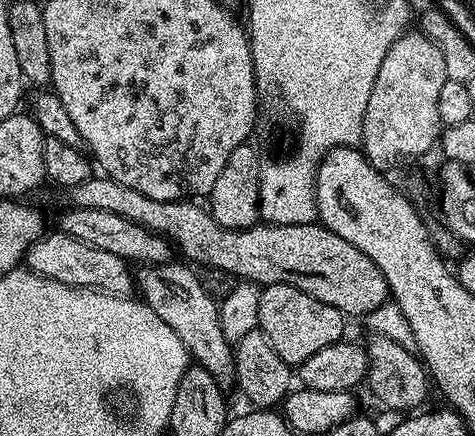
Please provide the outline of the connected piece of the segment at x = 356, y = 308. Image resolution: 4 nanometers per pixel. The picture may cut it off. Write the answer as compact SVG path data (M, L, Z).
M94 174L89 177L87 182L79 182L79 186L68 189L67 196L69 196L68 203L72 205L72 207L86 208L87 210L109 210L111 214L119 214L119 218L127 218L147 230L159 233L173 245L174 249L176 249L180 255L182 252L182 254L186 256L182 256L186 261L192 262L194 265L206 264L207 267L218 268L219 271L226 272L229 276L237 276L233 278L236 278L238 281L248 282L258 286L264 286L266 284L286 284L287 286L295 286L299 290L311 294L311 298L319 298L319 302L327 302L327 306L335 306L335 310L345 313L346 317L349 318L353 318L353 316L366 318L373 310L377 310L379 306L383 306L385 301L390 299L389 287L383 278L383 274L379 270L379 266L375 266L375 262L371 262L371 258L367 258L367 254L363 254L363 250L355 250L355 246L351 246L351 242L346 242L344 238L339 238L339 234L335 234L330 228L326 228L325 225L320 222L300 224L299 226L283 226L282 224L258 222L251 228L224 228L223 226L219 226L219 222L215 222L215 218L208 207L201 205L200 208L200 206L197 205L200 203L190 202L188 199L172 200L170 204L167 202L159 202L155 198L147 198L143 194L139 194L139 190L131 190L131 186L123 186L119 182L110 180L109 177L104 174Z

